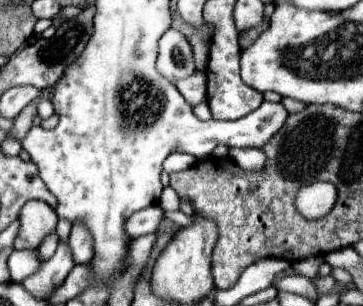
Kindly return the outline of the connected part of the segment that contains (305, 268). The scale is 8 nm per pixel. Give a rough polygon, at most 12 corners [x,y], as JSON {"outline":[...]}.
{"outline":[[322,255],[294,261],[294,273],[306,279],[318,275]]}

